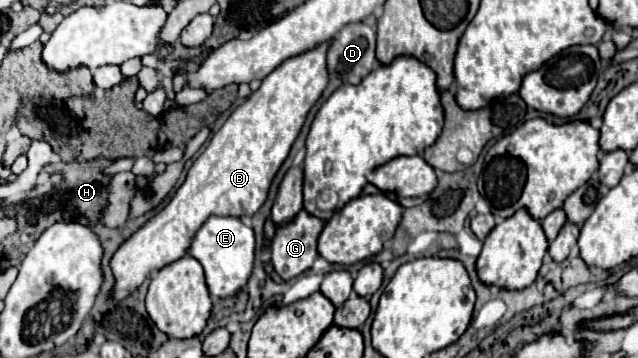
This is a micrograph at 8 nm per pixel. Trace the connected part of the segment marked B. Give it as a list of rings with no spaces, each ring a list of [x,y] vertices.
[[[329,42],[319,44],[307,54],[285,60],[277,70],[263,78],[261,88],[227,118],[219,132],[215,132],[167,206],[133,232],[111,256],[109,266],[115,278],[111,296],[115,300],[125,300],[151,274],[187,256],[195,232],[209,216],[253,216],[263,206],[269,186],[289,156],[307,112],[327,86],[327,50]]]

